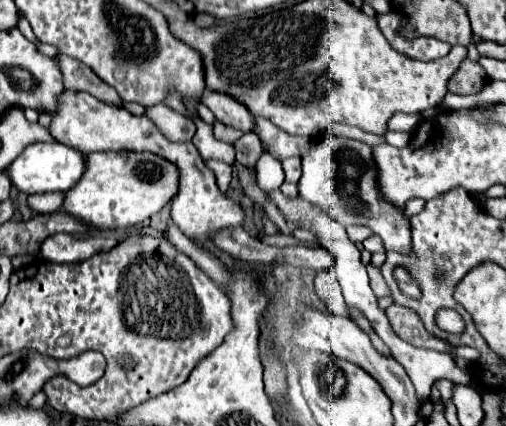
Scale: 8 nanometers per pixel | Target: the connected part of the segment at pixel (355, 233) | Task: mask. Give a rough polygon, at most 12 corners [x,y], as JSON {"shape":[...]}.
{"shape":[[349,227],[349,239],[361,243],[371,237],[367,227]]}

